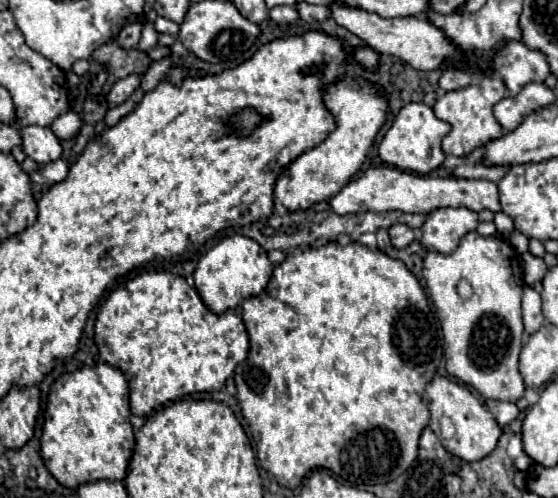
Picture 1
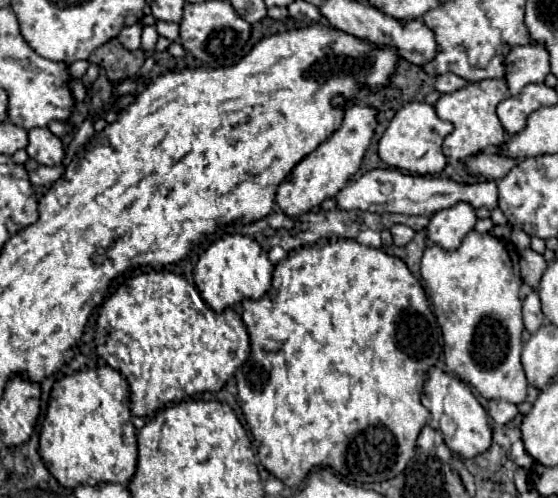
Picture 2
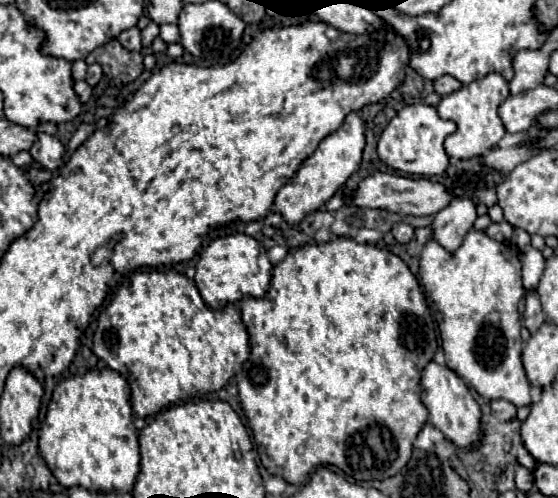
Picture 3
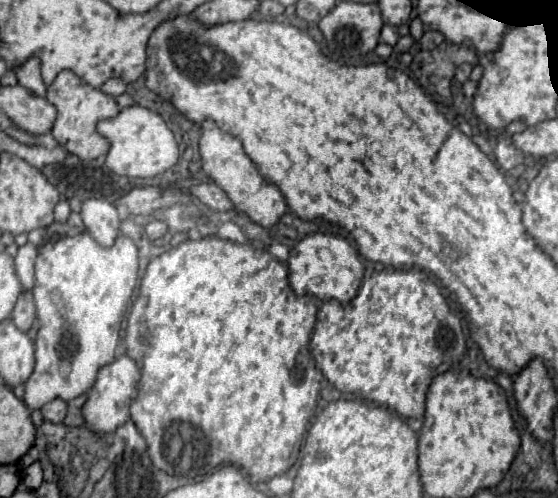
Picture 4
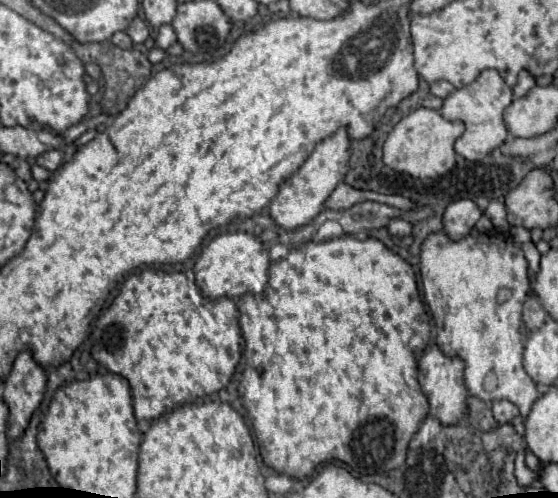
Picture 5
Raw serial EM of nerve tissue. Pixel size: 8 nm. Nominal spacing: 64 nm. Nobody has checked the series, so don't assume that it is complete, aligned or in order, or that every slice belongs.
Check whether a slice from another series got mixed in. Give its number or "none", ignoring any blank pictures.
none

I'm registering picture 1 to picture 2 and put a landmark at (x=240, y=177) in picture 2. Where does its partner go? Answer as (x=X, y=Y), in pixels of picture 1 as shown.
(x=240, y=177)

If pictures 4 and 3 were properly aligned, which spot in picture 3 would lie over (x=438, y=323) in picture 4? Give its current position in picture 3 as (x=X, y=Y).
(x=119, y=323)

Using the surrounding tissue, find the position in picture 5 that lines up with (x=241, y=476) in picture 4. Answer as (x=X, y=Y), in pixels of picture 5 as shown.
(x=316, y=476)

